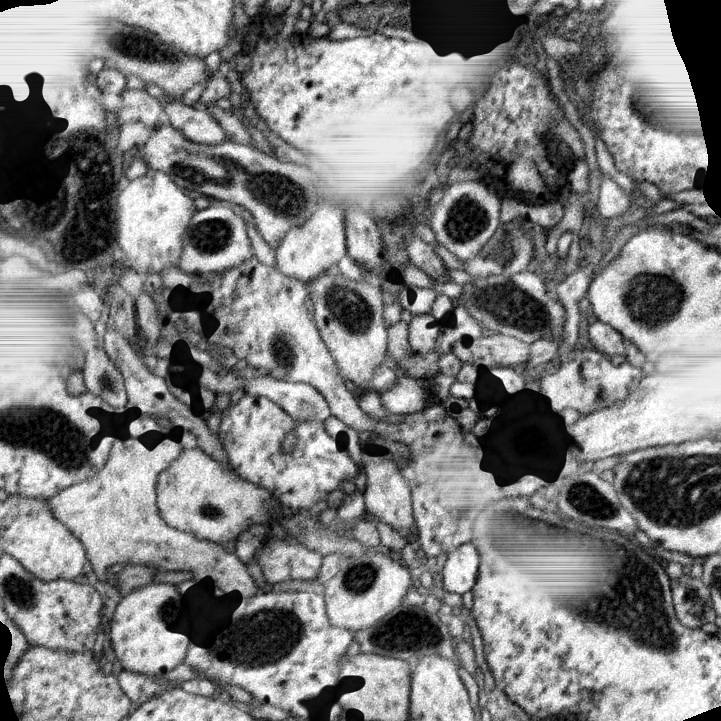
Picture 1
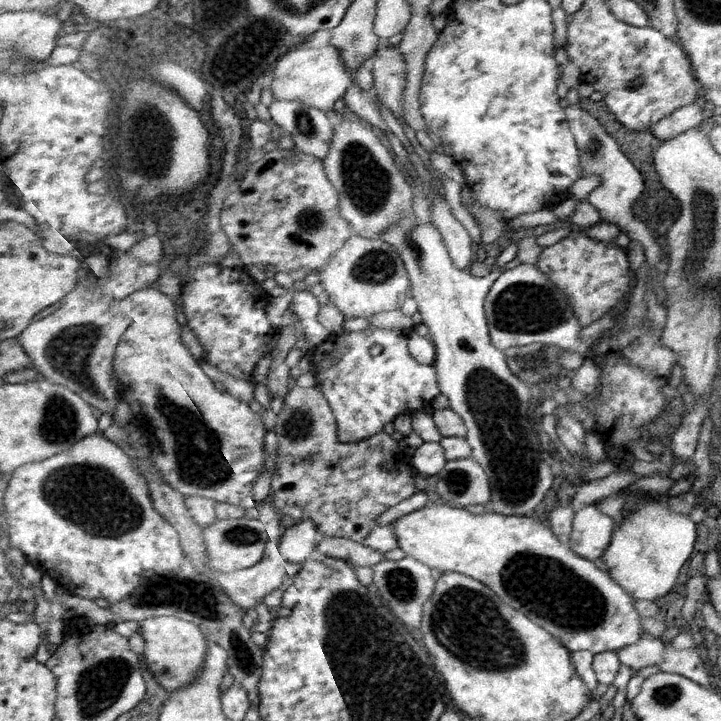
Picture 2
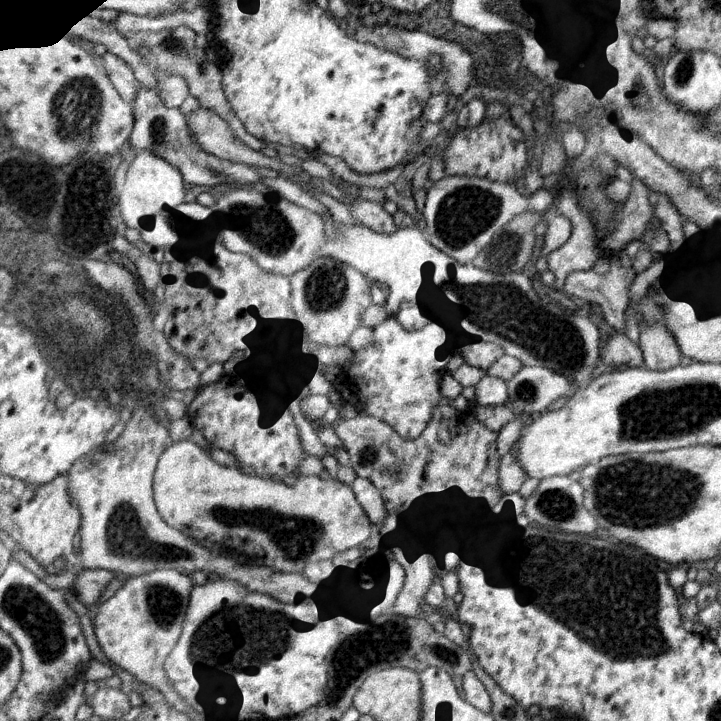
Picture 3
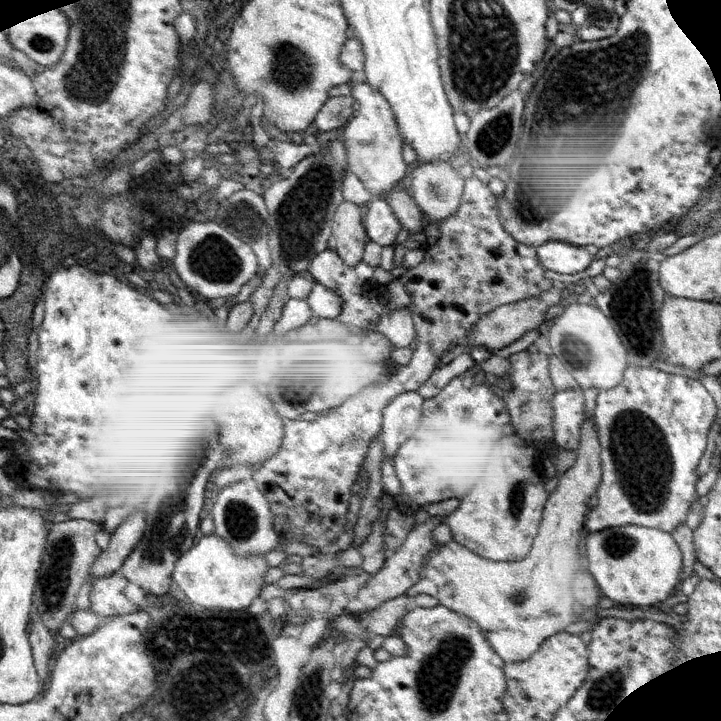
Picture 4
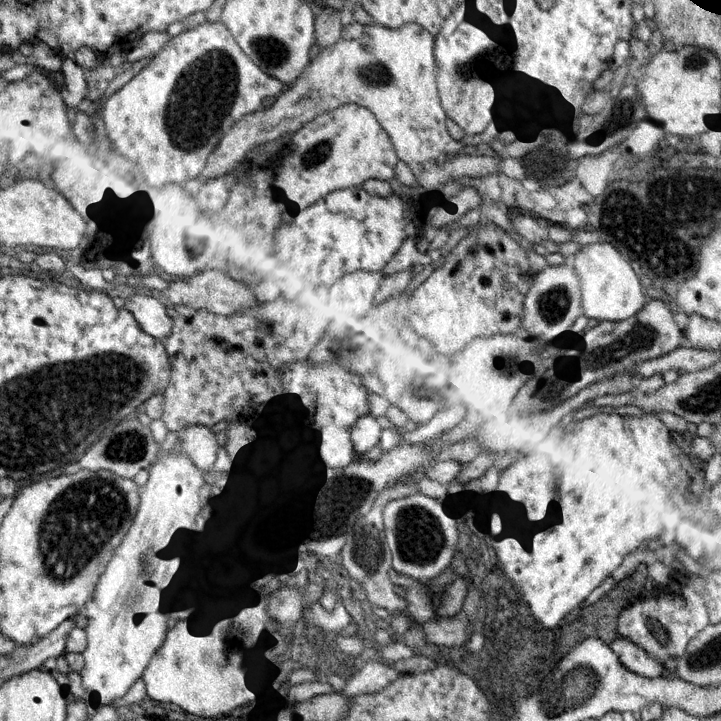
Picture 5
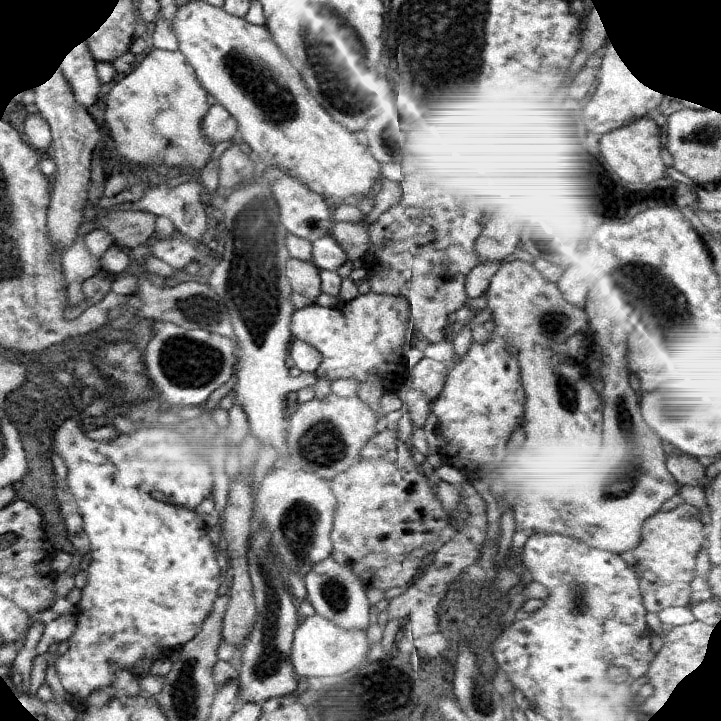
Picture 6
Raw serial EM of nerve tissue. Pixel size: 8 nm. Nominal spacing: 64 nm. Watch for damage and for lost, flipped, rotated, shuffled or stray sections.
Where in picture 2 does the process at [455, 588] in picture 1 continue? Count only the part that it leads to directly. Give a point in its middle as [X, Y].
[297, 543]

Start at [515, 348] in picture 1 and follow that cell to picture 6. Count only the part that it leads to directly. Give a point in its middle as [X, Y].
[304, 278]

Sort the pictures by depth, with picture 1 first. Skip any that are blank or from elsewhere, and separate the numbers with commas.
1, 4, 5, 6, 3, 2

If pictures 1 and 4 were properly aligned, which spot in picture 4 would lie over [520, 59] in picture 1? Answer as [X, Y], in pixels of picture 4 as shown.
[55, 209]

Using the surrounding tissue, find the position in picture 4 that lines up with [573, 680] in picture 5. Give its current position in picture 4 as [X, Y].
[1, 246]

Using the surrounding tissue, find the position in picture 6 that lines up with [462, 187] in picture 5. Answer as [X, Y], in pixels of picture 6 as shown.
[478, 520]

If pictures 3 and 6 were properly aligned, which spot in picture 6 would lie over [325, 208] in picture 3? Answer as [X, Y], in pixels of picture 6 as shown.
[252, 489]

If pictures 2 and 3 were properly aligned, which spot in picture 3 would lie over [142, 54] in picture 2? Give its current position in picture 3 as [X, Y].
[6, 276]

